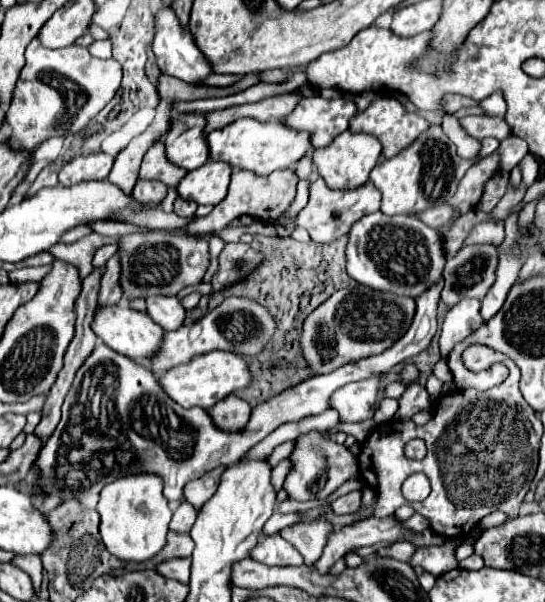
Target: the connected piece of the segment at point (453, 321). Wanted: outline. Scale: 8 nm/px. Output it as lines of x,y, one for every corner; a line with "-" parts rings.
466,298
454,304
446,312
444,324
442,324
442,334
440,334
440,354
446,358
448,352
456,342
466,338
472,330
476,330
482,324
480,318
480,300
476,298

